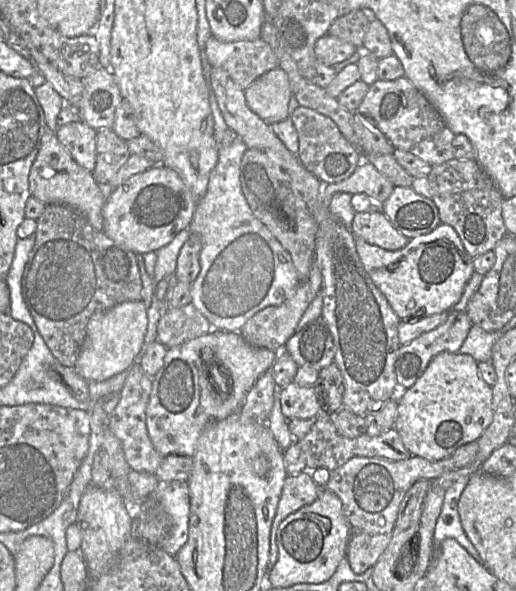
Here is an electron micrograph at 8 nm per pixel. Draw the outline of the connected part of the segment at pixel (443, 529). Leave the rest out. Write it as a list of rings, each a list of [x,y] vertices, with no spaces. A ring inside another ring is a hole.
[[[470,475],[461,477],[444,493],[441,511],[434,529],[435,552],[444,539],[453,538],[476,561],[482,563],[478,551],[463,530],[458,513],[458,501],[469,479]]]

